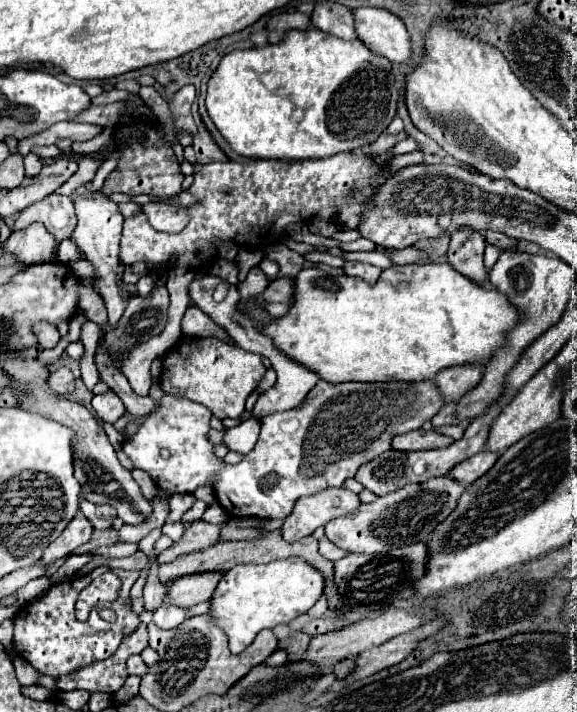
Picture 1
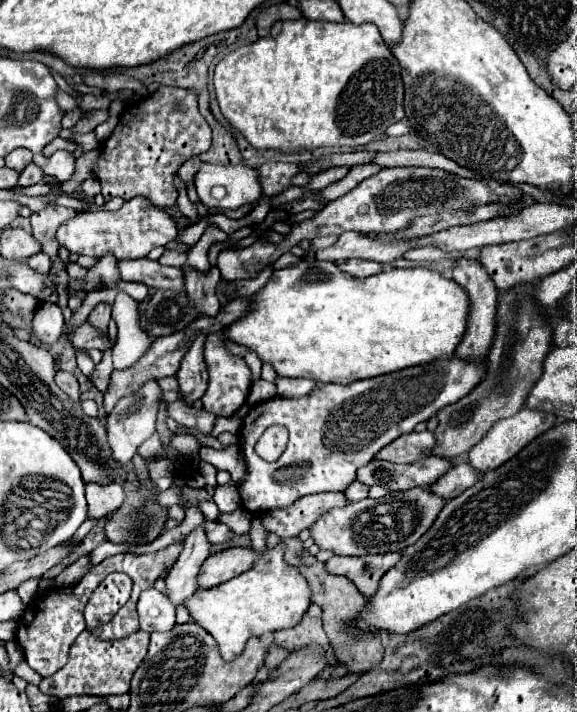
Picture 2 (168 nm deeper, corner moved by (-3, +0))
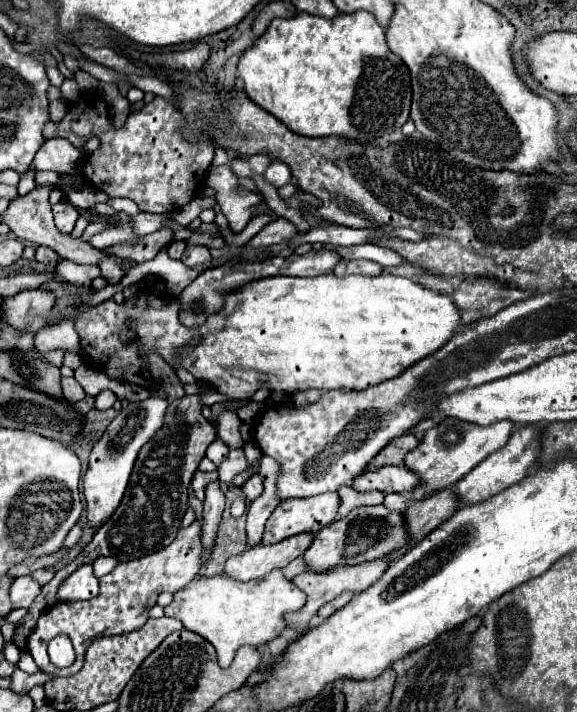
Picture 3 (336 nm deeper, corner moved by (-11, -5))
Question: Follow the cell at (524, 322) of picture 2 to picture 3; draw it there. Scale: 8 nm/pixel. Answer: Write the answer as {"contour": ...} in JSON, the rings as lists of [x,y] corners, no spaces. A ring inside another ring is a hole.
{"contour":[[[446,418],[438,426],[426,432],[420,446],[406,456],[406,466],[414,468],[416,474],[420,474],[420,488],[412,492],[414,500],[420,500],[420,496],[430,496],[436,492],[436,488],[448,488],[454,482],[458,482],[462,476],[466,476],[476,464],[480,464],[490,452],[502,448],[508,442],[508,436],[512,434],[514,422],[500,420],[490,426],[480,426],[466,420]]]}

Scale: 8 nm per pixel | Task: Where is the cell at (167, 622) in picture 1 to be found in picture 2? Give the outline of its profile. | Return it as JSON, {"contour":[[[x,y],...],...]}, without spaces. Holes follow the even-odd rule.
{"contour":[[[202,527],[192,529],[190,535],[184,539],[184,551],[180,553],[170,575],[166,577],[168,597],[176,607],[182,605],[184,599],[192,597],[194,591],[198,589],[196,577],[198,577],[202,563],[210,555],[208,547],[210,547],[210,541]]]}

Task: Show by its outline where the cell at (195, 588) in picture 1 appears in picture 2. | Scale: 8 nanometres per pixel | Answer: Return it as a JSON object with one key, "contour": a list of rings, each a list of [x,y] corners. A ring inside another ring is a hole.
{"contour":[[[230,547],[224,551],[218,551],[210,555],[198,575],[198,587],[210,589],[216,587],[248,569],[252,569],[252,563],[256,563],[258,553],[252,547]]]}

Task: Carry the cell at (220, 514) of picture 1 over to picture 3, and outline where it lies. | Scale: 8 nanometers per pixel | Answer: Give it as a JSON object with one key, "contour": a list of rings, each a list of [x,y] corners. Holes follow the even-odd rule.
{"contour":[[[196,472],[194,478],[192,478],[192,490],[196,494],[198,500],[204,500],[204,490],[210,482],[216,482],[218,480],[218,472]]]}

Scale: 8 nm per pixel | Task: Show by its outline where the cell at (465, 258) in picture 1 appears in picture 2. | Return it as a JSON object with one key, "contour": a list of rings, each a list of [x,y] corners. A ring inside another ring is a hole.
{"contour":[[[458,259],[452,275],[454,275],[452,279],[468,293],[468,299],[470,299],[466,333],[464,333],[460,345],[456,347],[456,355],[462,357],[462,359],[478,359],[484,353],[488,353],[488,347],[492,345],[492,339],[494,339],[494,321],[496,321],[498,291],[494,287],[492,279],[488,279],[488,275],[482,269],[482,265],[478,261],[474,261],[474,259]]]}

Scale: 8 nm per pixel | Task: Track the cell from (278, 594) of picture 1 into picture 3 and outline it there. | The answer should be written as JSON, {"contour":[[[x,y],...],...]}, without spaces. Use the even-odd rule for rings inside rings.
{"contour":[[[272,570],[268,576],[250,582],[236,582],[226,576],[192,580],[184,590],[174,594],[172,604],[168,604],[164,612],[166,616],[182,620],[186,630],[196,632],[214,644],[220,668],[228,668],[240,646],[260,646],[278,638],[286,628],[284,616],[300,610],[304,604],[306,594],[286,580],[280,570]]]}

